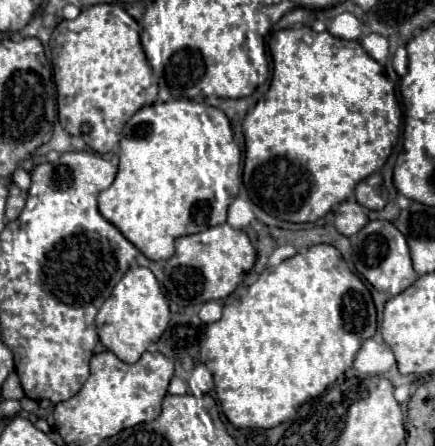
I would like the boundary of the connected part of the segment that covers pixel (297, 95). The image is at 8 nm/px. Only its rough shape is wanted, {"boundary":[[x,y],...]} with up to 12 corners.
{"boundary":[[272,33],[250,199],[318,221],[386,163],[395,84],[358,41]]}

